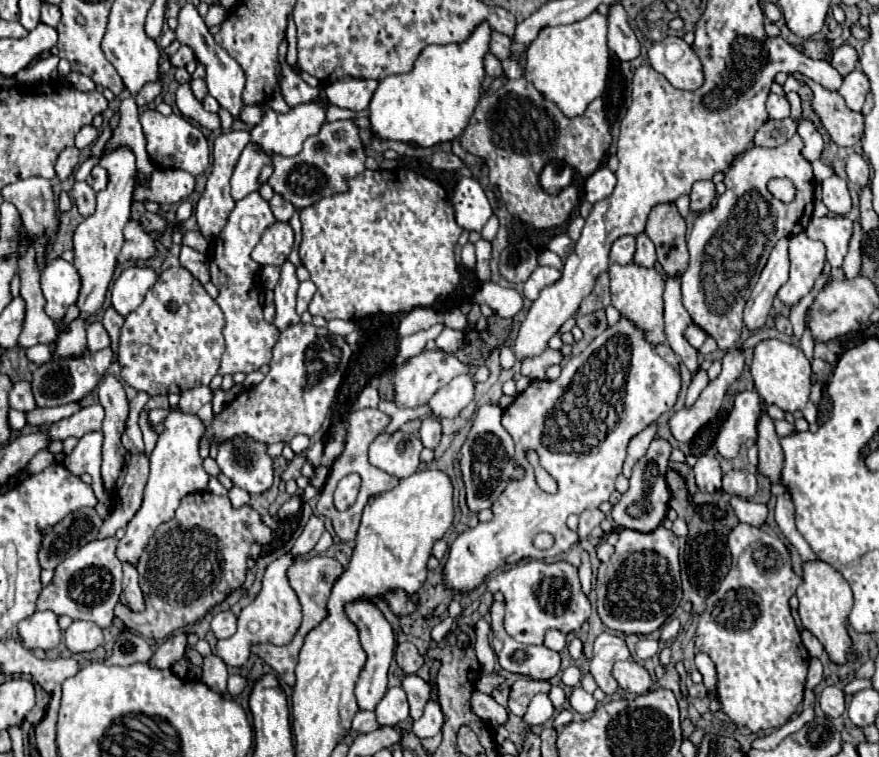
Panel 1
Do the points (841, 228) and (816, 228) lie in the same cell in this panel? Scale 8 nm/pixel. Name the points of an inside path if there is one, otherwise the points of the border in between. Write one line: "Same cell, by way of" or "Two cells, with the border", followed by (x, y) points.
Same cell, by way of (828, 232)

